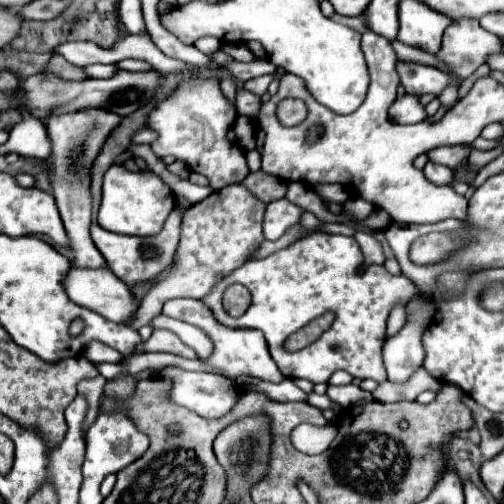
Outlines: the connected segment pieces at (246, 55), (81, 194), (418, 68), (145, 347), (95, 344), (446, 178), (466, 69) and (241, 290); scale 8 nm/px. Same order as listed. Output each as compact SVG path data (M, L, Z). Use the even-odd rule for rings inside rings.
M223 43L221 45L221 51L225 51L229 57L233 57L235 61L245 61L245 63L249 63L249 61L255 61L257 57L247 49L247 45L245 43Z
M87 107L73 113L63 115L49 115L45 119L47 137L51 141L51 157L45 159L47 165L47 177L53 187L53 197L57 203L57 209L61 213L65 231L71 237L71 249L75 253L73 263L81 267L105 267L103 255L97 251L89 237L91 227L91 167L97 155L101 153L107 137L113 133L113 129L121 123L123 117L119 117L113 111L107 111L105 107Z
M397 63L397 73L401 77L401 85L405 87L405 91L409 95L435 95L439 97L443 93L445 87L449 87L453 83L451 75L445 75L443 71L439 71L437 67L429 67L429 65L421 65L421 63Z
M155 329L153 335L149 337L149 341L145 341L137 349L137 353L145 353L145 351L167 351L167 353L173 353L173 355L195 359L195 351L191 347L187 347L185 343L181 343L175 333L165 331L165 329Z
M91 341L85 347L83 357L87 357L89 361L109 361L109 363L119 363L123 359L123 355L119 355L119 351L107 347L105 343L99 343L99 341Z
M427 161L425 169L423 169L425 177L435 183L435 185L449 185L451 183L451 169L445 167L445 165L439 165L439 163L433 163L433 161Z
M467 19L467 23L453 21L453 25L447 27L435 57L451 67L459 79L467 79L495 53L503 53L503 39L483 31L479 21Z
M229 285L223 295L223 307L231 317L241 317L251 303L251 295L243 285Z

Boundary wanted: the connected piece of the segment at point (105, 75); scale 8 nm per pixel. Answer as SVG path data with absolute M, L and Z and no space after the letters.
M91 65L91 67L87 67L85 69L91 77L95 77L95 79L109 79L109 77L113 77L119 69L117 69L117 65Z

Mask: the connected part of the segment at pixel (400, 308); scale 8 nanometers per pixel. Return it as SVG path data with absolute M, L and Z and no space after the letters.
M397 303L389 315L389 323L387 323L387 337L395 335L395 331L399 331L399 327L403 327L405 323L405 307L407 303Z

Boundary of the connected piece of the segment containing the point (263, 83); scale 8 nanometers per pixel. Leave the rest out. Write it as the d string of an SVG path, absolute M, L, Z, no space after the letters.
M273 75L255 77L255 79L249 79L249 81L245 83L245 89L247 89L247 91L251 91L253 95L261 97L261 95L267 91L267 87L269 87L269 83L271 83L271 81L273 81Z

